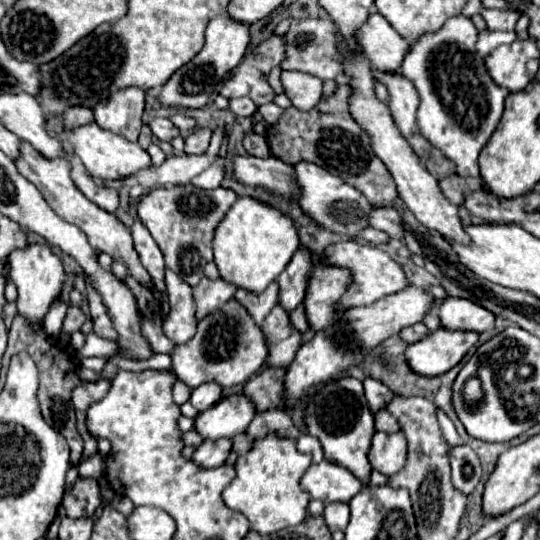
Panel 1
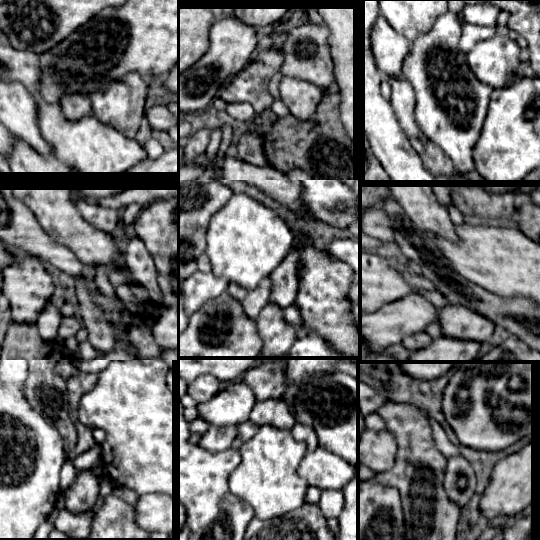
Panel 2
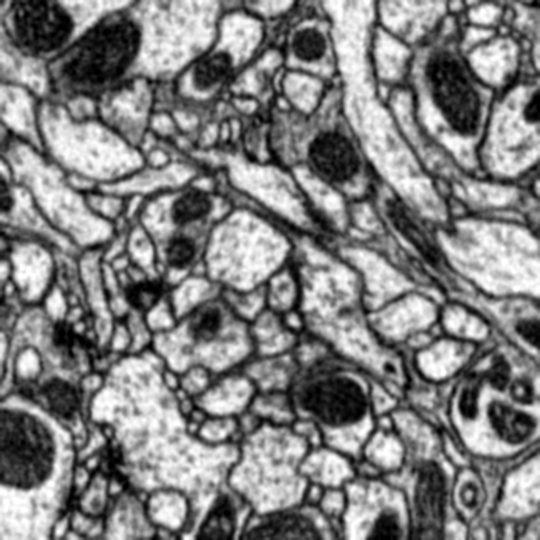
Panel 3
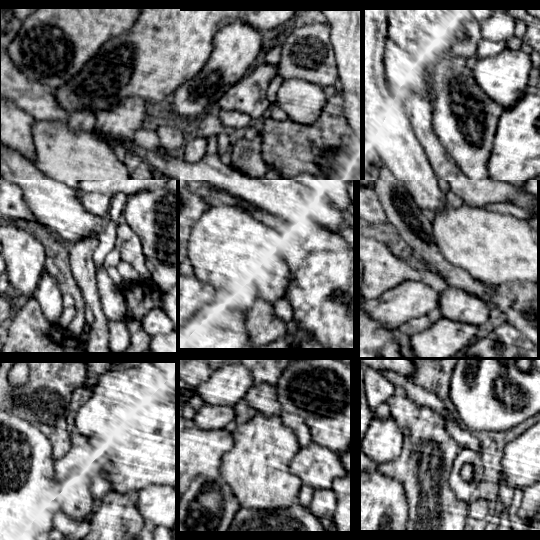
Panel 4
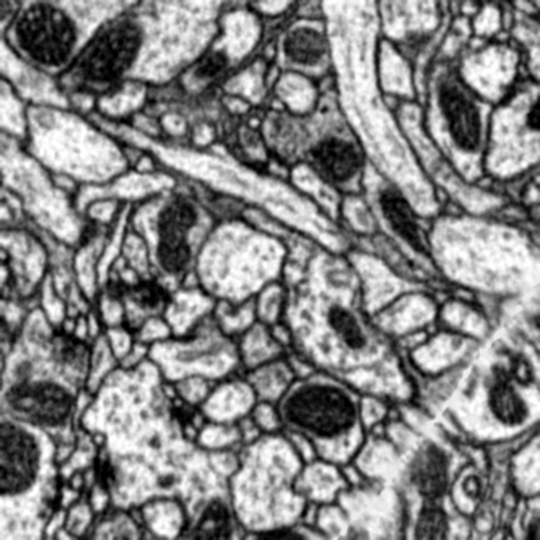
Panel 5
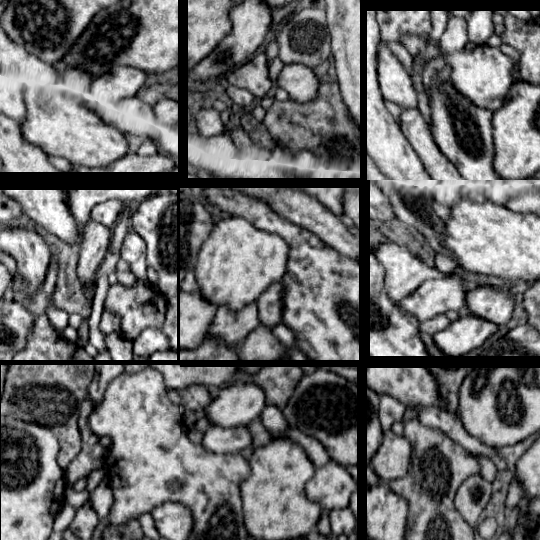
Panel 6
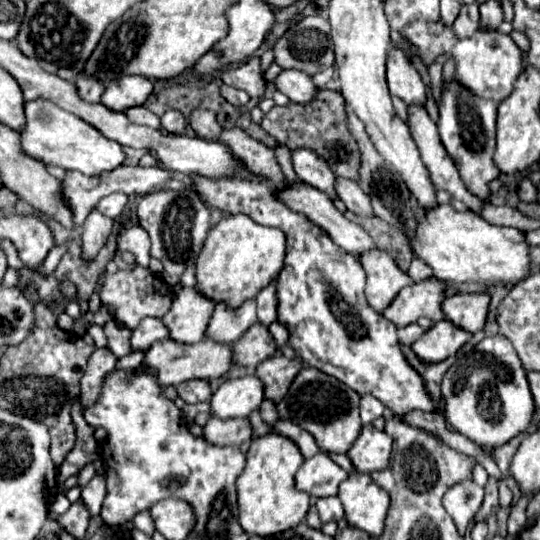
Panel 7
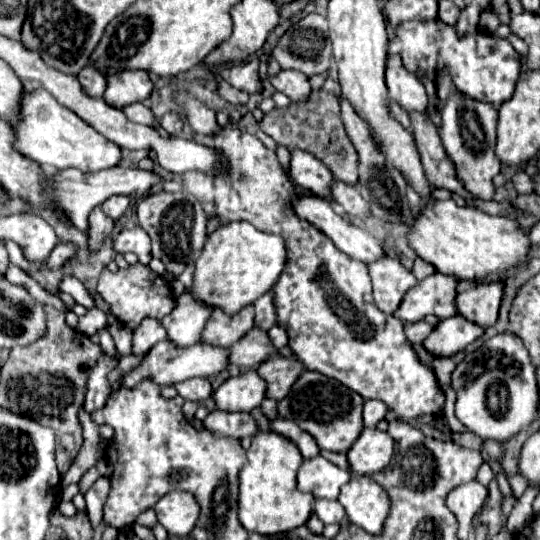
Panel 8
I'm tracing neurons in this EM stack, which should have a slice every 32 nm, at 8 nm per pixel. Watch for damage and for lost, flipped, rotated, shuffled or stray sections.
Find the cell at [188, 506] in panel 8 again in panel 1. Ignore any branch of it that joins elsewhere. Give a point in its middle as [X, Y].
[152, 527]

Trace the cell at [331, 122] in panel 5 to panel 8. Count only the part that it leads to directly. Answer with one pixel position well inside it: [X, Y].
[317, 127]

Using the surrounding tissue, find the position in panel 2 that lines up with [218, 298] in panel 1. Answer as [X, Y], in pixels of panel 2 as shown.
[211, 287]

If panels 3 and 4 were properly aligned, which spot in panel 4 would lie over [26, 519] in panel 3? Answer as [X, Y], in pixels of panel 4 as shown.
[4, 528]

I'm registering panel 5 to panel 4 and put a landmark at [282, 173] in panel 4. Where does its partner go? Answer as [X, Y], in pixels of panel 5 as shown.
[283, 162]

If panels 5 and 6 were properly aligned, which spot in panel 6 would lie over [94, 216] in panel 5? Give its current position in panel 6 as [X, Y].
[95, 218]

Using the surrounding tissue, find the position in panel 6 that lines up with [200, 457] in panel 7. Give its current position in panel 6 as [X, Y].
[202, 461]

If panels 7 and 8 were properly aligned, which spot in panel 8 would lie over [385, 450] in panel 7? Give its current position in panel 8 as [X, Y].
[388, 452]

